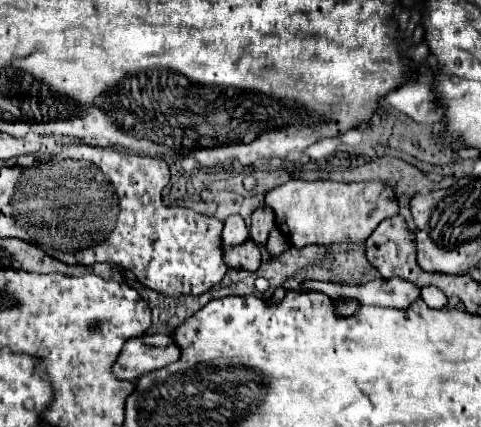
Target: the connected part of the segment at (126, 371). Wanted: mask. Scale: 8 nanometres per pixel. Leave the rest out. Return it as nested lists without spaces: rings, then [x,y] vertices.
[[[144,334],[138,338],[130,338],[124,344],[118,360],[112,364],[112,374],[120,380],[136,380],[144,372],[164,368],[178,358],[180,350],[170,336]]]

